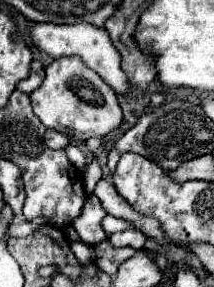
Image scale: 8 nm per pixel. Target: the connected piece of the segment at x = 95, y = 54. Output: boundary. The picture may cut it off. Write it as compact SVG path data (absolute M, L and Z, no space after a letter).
M35 23L31 27L31 37L35 41L35 45L45 51L47 55L51 55L53 59L59 57L71 57L71 55L79 55L89 69L93 69L101 79L107 81L107 85L111 85L115 89L117 95L123 97L131 97L133 89L129 85L129 79L125 77L123 69L121 69L121 57L117 53L117 49L113 47L107 31L103 27L91 25L91 23L75 23L75 25L53 25L53 23Z

